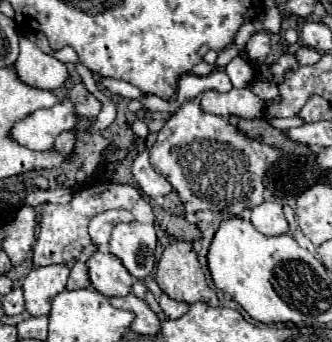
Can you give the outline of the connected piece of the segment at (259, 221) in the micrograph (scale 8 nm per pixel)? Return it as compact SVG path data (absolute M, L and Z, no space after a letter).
M262 202L256 208L252 208L250 222L268 236L278 236L288 232L288 222L282 212L282 204L278 202Z

